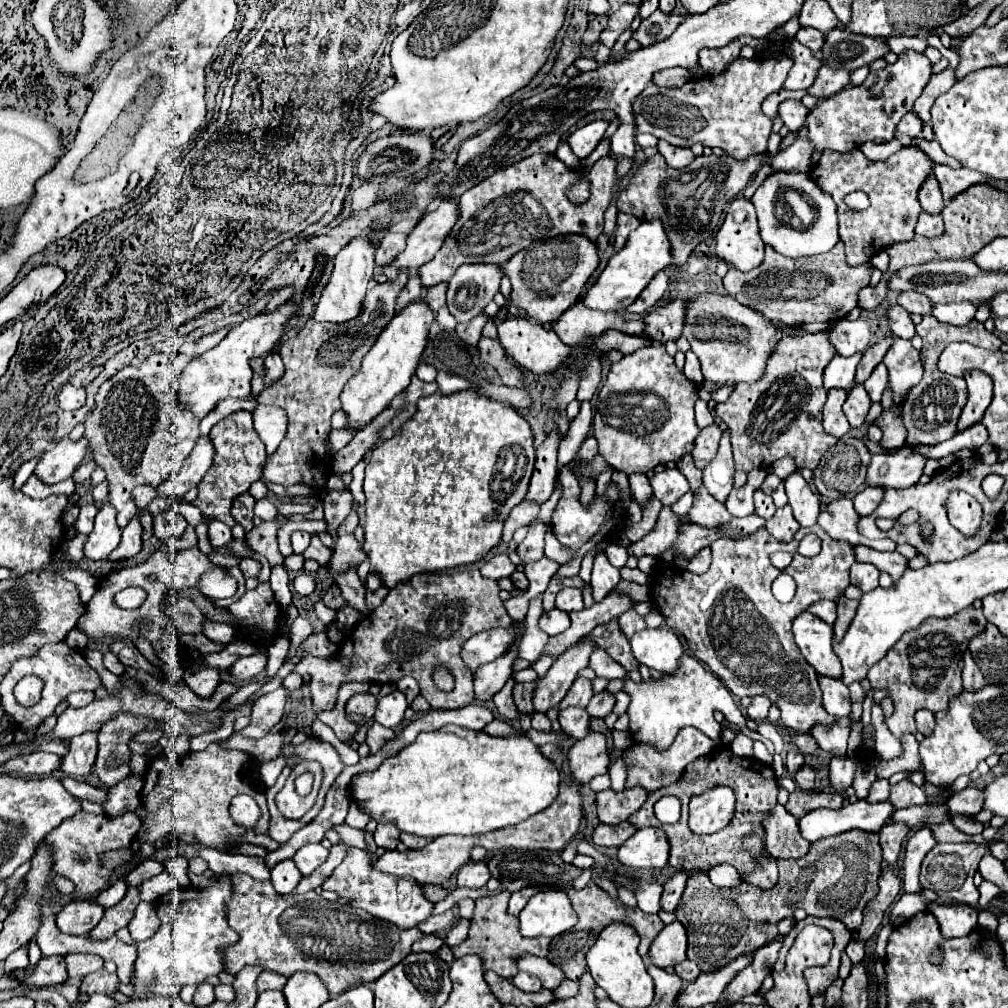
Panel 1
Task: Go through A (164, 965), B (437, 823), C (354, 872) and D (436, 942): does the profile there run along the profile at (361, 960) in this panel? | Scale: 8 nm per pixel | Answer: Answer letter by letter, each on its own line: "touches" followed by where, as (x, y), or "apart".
A: touches (229, 924)
B: apart
C: touches (380, 918)
D: touches (415, 941)

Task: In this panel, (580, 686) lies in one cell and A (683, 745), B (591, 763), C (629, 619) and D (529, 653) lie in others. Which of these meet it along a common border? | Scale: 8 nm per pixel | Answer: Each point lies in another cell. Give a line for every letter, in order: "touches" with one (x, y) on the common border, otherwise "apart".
A: apart
B: apart
C: apart
D: apart

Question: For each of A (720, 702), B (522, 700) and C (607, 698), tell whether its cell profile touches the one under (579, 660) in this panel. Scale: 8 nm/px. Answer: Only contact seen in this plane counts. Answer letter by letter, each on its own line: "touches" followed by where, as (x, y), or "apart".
A: touches (590, 656)
B: touches (531, 697)
C: apart

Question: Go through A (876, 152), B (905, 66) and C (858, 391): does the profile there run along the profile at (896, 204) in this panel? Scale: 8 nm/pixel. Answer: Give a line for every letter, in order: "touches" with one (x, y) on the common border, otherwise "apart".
A: touches (878, 160)
B: touches (840, 152)
C: apart

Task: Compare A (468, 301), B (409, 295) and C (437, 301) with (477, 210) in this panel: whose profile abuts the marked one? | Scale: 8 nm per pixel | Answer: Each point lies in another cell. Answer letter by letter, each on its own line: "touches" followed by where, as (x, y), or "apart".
A: touches (473, 262)
B: touches (419, 281)
C: touches (435, 285)

